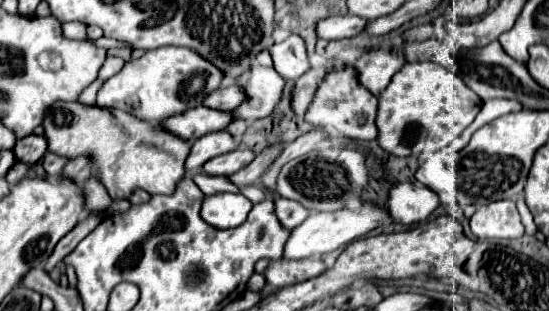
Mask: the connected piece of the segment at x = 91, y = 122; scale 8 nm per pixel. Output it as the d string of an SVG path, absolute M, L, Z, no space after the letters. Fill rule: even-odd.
M57 101L45 115L43 127L51 153L67 157L69 161L81 155L95 161L95 177L107 187L113 201L129 199L135 189L143 189L151 195L171 195L177 181L185 175L185 159L191 151L189 141L177 139L177 135L161 131L161 127L141 121L121 109Z

